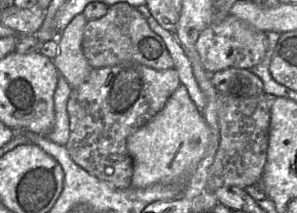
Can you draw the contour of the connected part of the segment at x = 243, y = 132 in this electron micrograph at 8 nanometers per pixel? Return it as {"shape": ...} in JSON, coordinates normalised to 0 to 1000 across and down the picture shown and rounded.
{"shape":[[[670,164],[623,249],[643,291],[657,371],[694,455],[697,488],[680,516],[684,549],[707,615],[737,610],[737,685],[700,798],[690,892],[721,901],[754,873],[822,887],[862,869],[875,854],[899,746],[909,512],[929,455],[896,437],[852,455],[795,455],[737,437],[707,376],[710,347],[680,310],[660,235],[667,174]]]}

